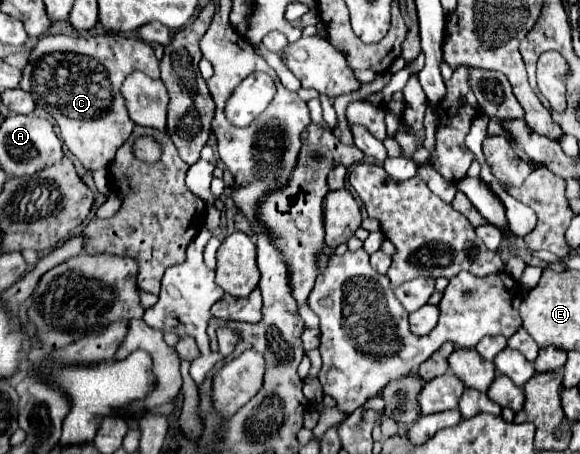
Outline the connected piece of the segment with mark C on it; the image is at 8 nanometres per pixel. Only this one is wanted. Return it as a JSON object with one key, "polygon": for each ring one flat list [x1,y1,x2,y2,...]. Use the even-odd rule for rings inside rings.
{"polygon":[[42,36,22,70,20,88,42,102,44,110,56,120,64,144,82,166,108,166,134,128,120,94,124,78,134,70,142,70,152,78,160,76,152,48,138,38]]}

